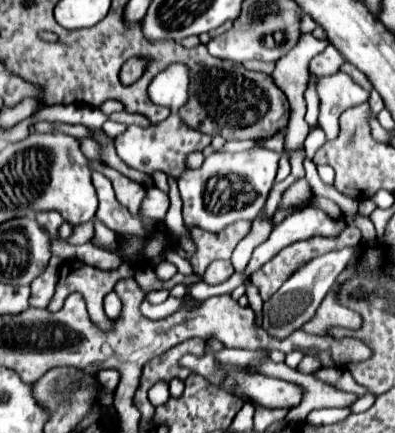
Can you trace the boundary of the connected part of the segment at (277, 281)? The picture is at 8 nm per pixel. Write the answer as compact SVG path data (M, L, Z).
M346 225L342 233L336 237L310 237L304 241L296 241L294 245L284 247L276 257L272 257L264 267L260 267L256 273L252 273L250 281L260 289L260 297L268 301L272 293L302 265L312 261L312 257L324 255L328 251L338 251L342 247L354 247L360 249L358 245L362 243L362 235L358 233L356 227Z

